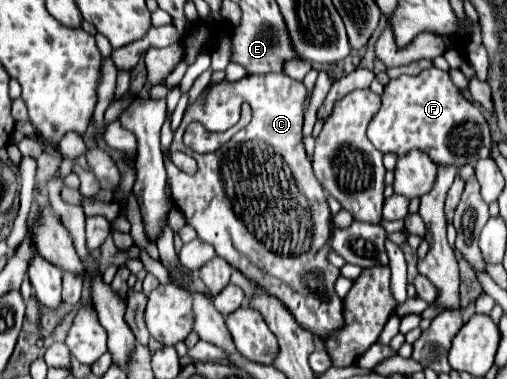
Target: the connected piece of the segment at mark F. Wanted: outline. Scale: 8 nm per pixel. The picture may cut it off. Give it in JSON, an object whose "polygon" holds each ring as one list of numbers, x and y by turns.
{"polygon":[[428,68,420,72,418,76,400,76,396,80,390,80,384,86,382,94,382,106,380,112,370,120,368,124,368,140,382,152,382,154,396,154,404,156,412,150,422,150,426,152,434,164,444,166,452,164,456,168,462,168,464,164,476,164,476,160,488,158,490,156,490,130,488,124,478,110,474,102,464,98,462,90,456,88,448,76,448,72,438,70,438,68]]}

